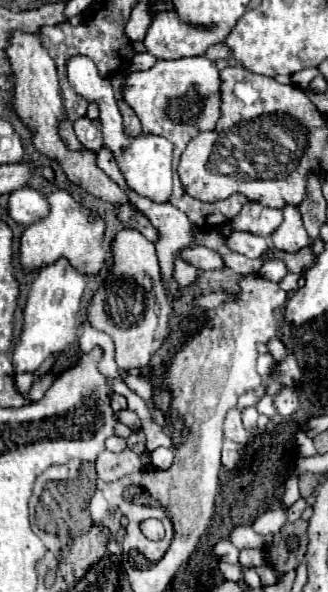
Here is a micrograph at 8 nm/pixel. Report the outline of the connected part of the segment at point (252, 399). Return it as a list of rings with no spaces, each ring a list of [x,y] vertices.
[[[264,383],[264,385],[260,385],[258,389],[254,389],[254,391],[246,393],[246,395],[242,395],[242,397],[240,397],[240,401],[238,401],[238,409],[248,407],[248,405],[256,405],[264,393],[266,393],[266,383]]]

